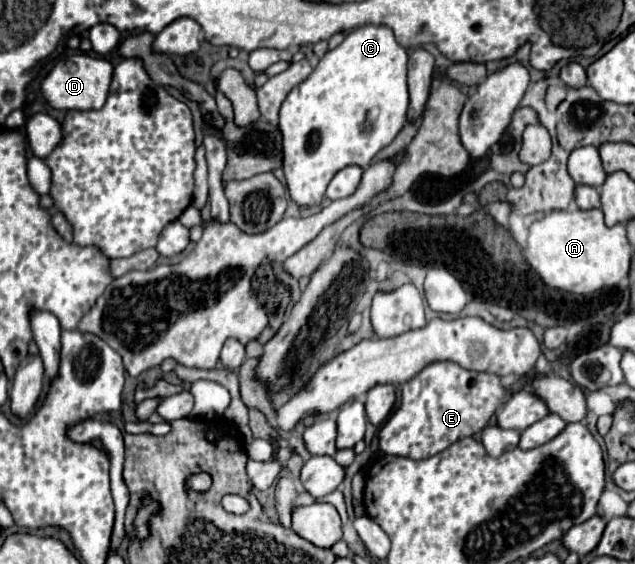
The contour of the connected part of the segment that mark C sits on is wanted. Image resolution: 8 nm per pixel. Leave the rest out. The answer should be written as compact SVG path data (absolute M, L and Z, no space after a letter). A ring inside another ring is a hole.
M365 25L353 29L337 49L327 51L319 59L319 65L313 69L313 73L301 85L297 85L283 101L279 113L279 129L283 133L283 171L287 177L287 189L291 199L299 207L321 205L325 189L333 175L349 165L367 167L369 161L383 147L387 147L405 127L407 111L407 51L395 41L391 29L387 29L385 25ZM373 107L379 107L379 117L371 121L369 129L365 129L365 115Z

